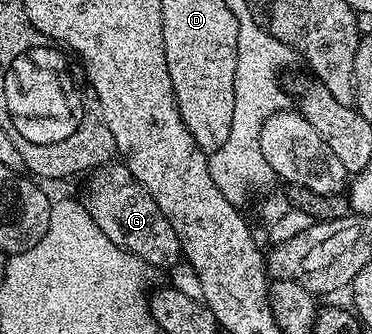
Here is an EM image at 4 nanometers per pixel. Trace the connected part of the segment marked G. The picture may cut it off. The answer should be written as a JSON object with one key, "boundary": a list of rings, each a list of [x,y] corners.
{"boundary":[[[114,161],[97,168],[87,179],[90,180],[86,183],[86,192],[80,195],[81,202],[92,218],[105,221],[102,232],[108,241],[112,241],[112,245],[120,245],[120,249],[140,257],[154,269],[170,267],[174,262],[179,262],[182,246],[176,237],[176,229],[172,229],[168,217],[160,213],[160,205],[152,201],[148,189],[144,189],[144,185],[132,177],[127,167]]]}

